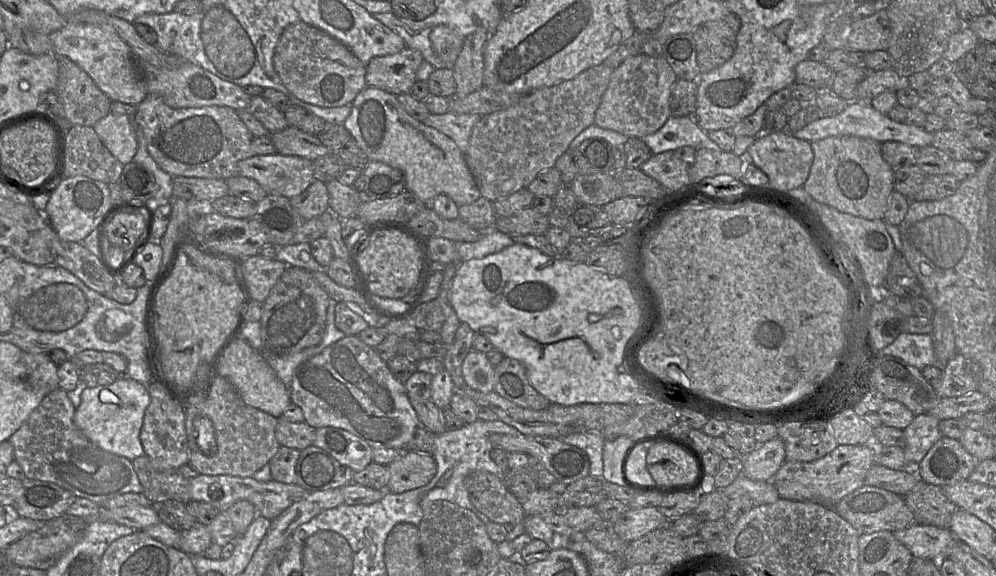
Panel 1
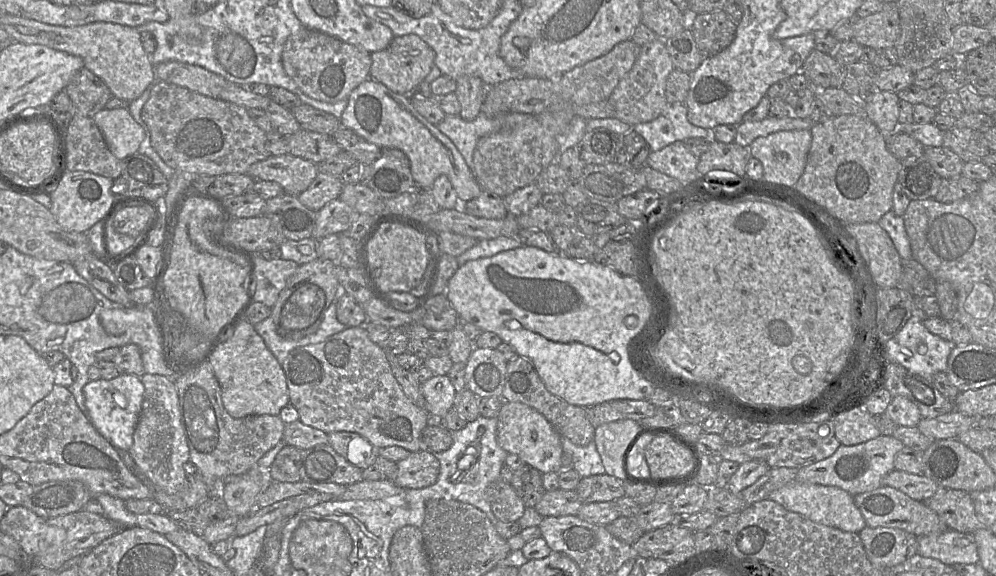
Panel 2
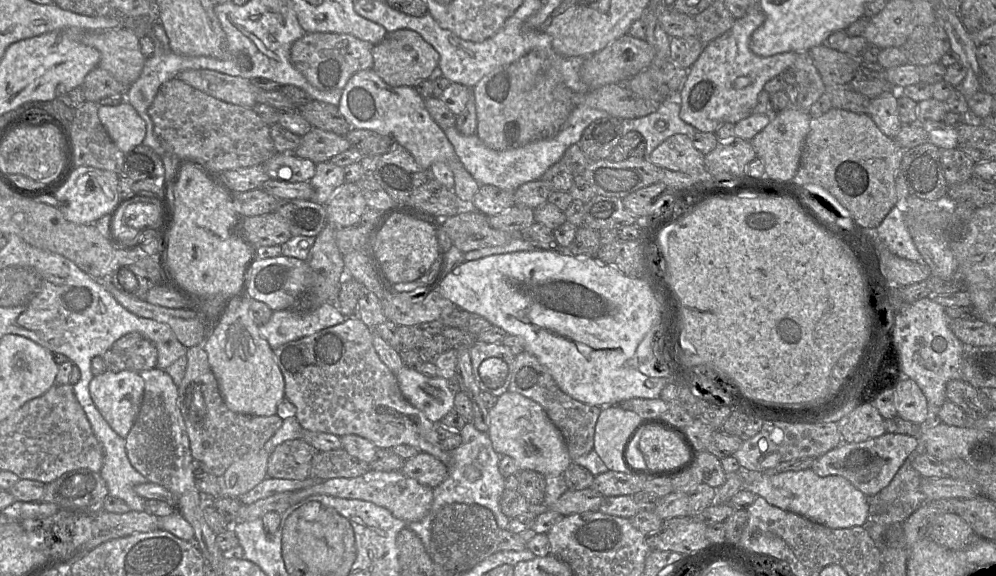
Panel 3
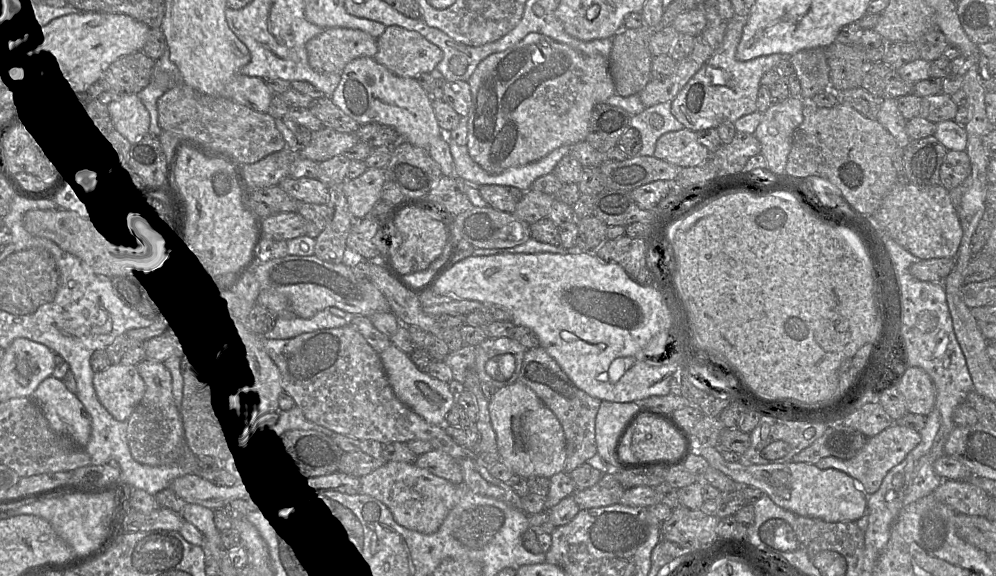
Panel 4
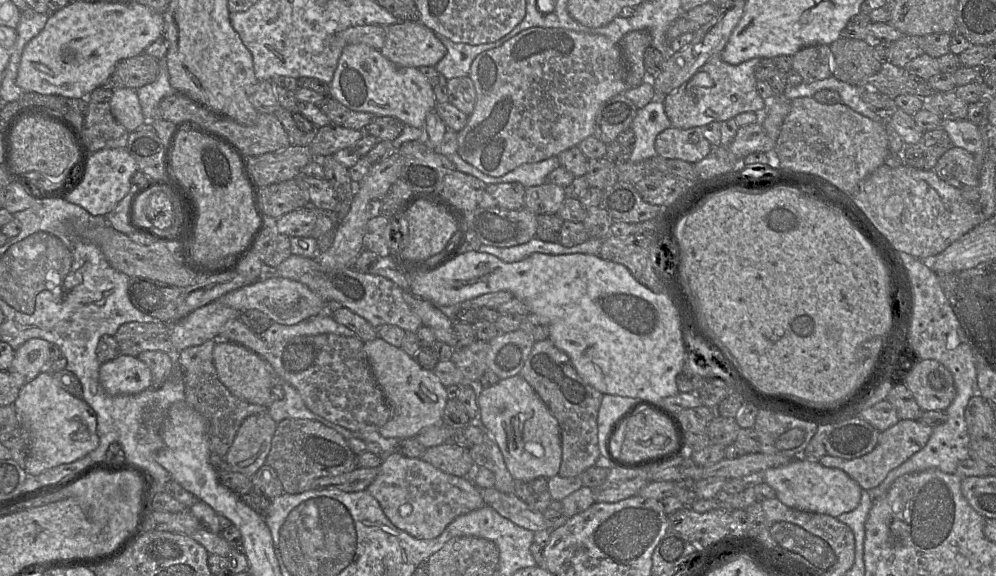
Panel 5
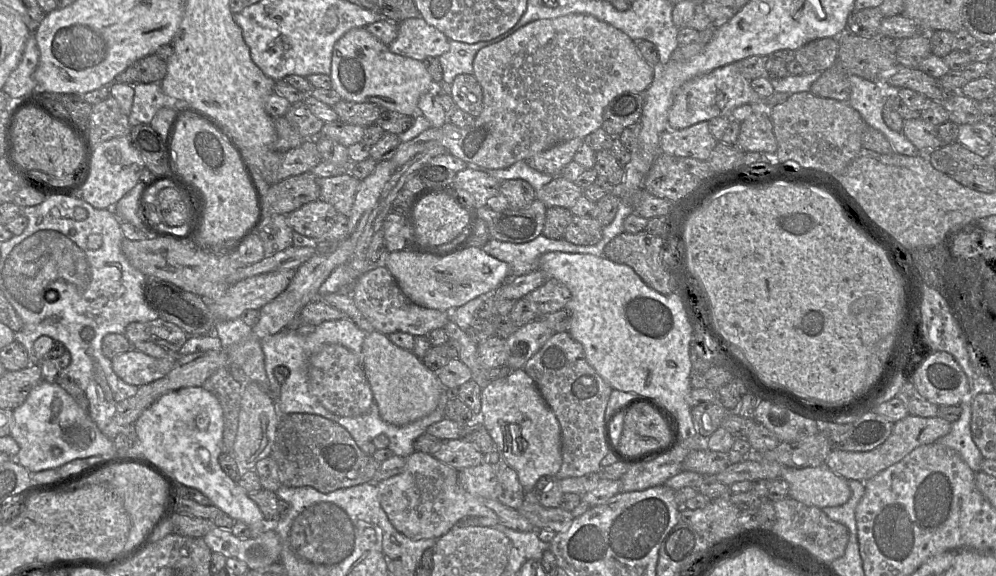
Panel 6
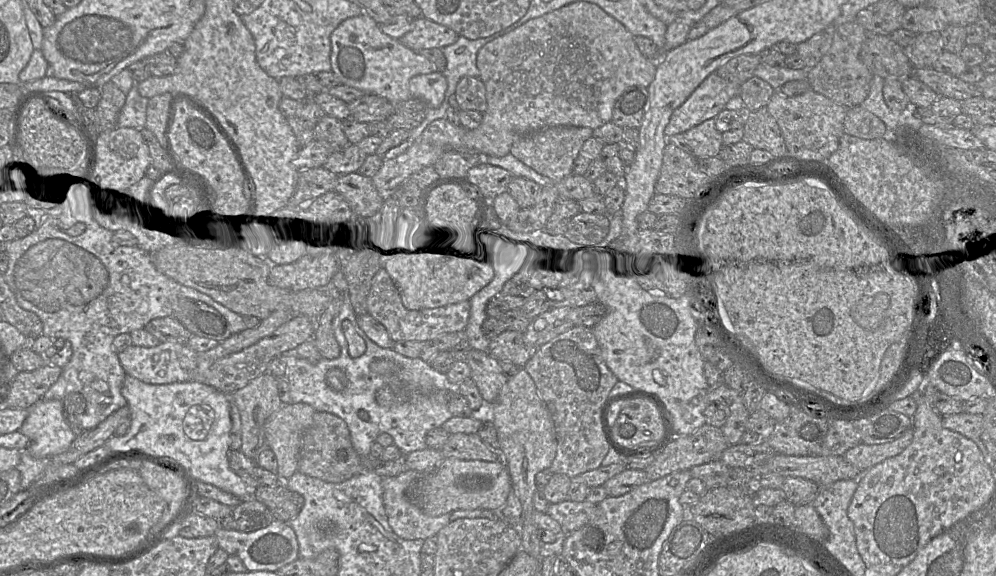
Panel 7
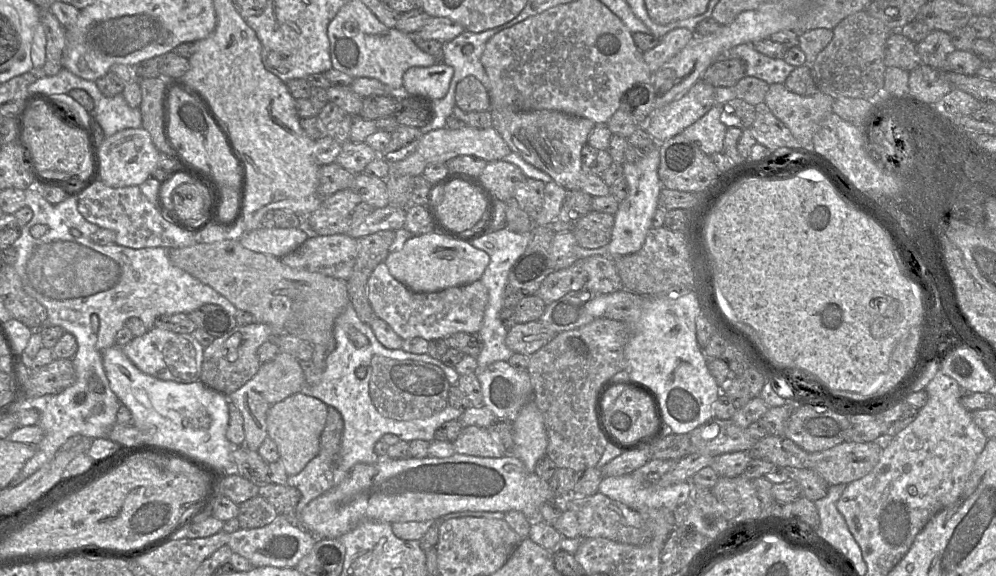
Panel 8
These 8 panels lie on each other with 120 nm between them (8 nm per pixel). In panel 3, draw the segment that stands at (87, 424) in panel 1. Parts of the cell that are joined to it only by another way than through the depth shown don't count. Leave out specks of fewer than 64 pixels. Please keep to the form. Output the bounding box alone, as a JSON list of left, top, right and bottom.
[89,369,145,439]

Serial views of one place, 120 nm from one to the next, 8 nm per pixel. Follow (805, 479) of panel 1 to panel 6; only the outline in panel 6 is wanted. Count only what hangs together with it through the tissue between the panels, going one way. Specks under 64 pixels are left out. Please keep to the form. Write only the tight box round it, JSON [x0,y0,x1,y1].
[824,415,952,482]

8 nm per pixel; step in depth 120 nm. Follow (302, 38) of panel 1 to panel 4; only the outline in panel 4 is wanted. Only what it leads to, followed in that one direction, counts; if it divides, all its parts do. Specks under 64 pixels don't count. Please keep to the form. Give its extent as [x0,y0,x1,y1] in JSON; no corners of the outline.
[306,28,377,74]

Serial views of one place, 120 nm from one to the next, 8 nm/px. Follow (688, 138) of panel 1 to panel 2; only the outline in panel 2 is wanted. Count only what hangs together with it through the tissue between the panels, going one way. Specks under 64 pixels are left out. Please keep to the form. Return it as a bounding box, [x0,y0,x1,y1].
[632,102,713,152]

